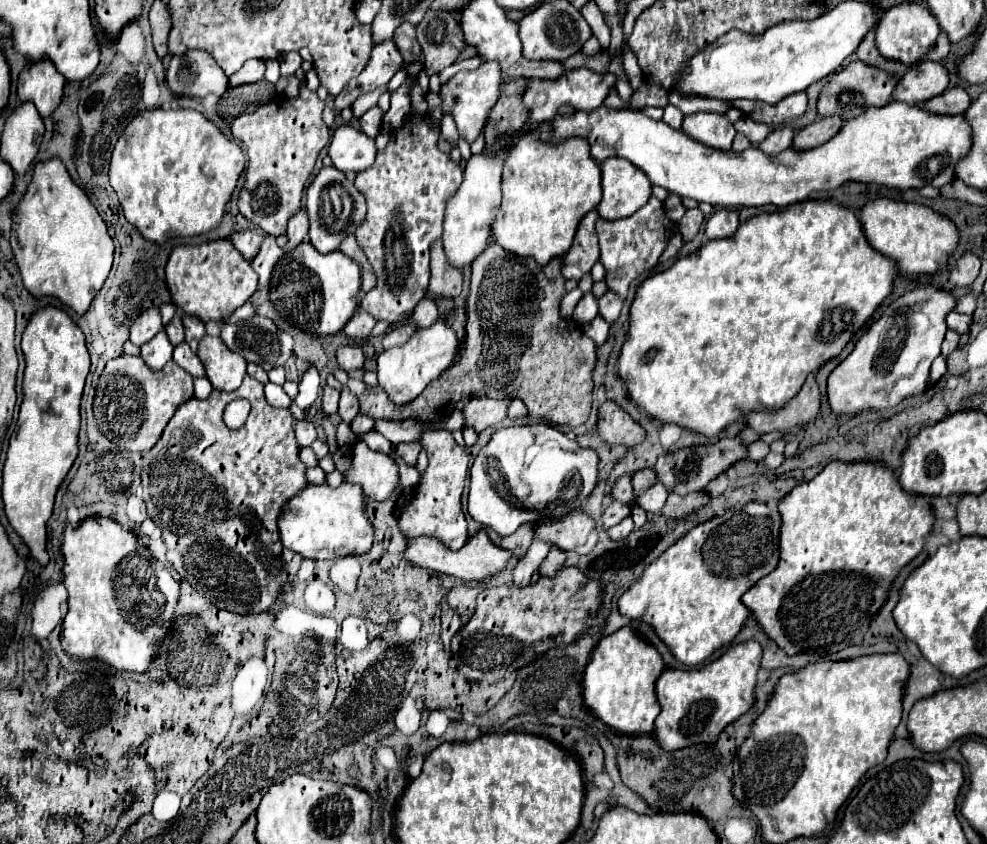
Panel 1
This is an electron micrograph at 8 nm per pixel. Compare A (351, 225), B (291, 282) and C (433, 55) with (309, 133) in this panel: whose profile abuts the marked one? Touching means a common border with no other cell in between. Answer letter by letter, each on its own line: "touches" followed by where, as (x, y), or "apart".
A: touches (303, 198)
B: apart
C: apart

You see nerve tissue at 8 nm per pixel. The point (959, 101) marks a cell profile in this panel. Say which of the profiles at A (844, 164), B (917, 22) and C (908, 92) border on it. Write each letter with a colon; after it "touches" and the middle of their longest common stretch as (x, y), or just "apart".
A: touches (940, 113)
B: apart
C: touches (935, 96)

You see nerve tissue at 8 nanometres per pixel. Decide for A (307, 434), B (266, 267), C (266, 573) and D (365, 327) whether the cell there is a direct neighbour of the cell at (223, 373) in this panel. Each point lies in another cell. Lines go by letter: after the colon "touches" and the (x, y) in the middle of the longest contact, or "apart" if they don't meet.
A: apart
B: apart
C: touches (230, 391)
D: apart

